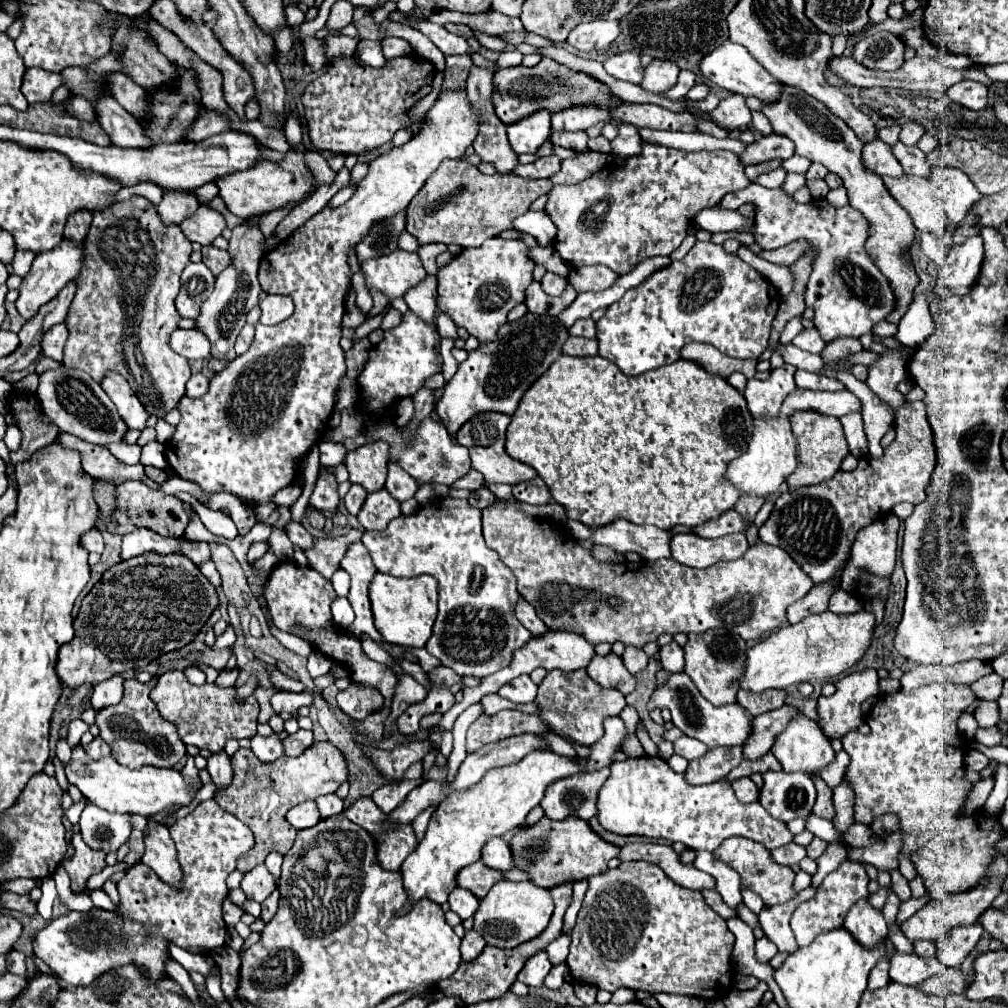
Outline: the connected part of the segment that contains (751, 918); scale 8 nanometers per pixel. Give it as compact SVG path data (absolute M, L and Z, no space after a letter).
M743 904L739 906L739 910L737 910L737 914L739 914L739 918L741 918L741 920L743 920L743 922L745 922L747 926L751 926L753 930L755 930L755 928L761 928L761 924L759 924L759 920L757 920L757 916L755 916L753 912L749 912L749 910L747 910L747 908L743 906Z

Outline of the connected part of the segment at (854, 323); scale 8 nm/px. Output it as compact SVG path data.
M755 182L743 190L725 194L721 206L737 210L745 202L753 202L757 206L757 230L753 230L753 236L763 250L773 250L799 238L809 240L811 246L819 250L805 288L805 304L815 310L813 322L825 342L871 334L873 326L885 320L897 308L897 296L889 278L881 274L865 250L869 222L859 210L853 210L851 206L833 208L825 198L799 204L791 198L785 198L781 190L769 190Z

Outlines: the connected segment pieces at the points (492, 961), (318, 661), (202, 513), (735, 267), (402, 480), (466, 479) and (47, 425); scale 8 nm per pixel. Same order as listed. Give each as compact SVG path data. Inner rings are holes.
M559 884L559 886L553 886L549 892L551 892L551 898L555 902L555 912L553 912L549 926L537 938L533 938L533 942L525 942L525 944L521 944L513 950L497 950L493 946L487 946L481 952L481 956L477 960L473 960L471 964L461 962L461 970L457 970L457 974L453 974L453 978L449 978L449 982L441 982L439 988L443 988L447 996L461 996L461 1000L465 1004L477 1004L477 1002L483 1002L483 1000L493 1000L493 998L503 996L509 990L509 986L517 980L517 974L525 966L525 962L533 954L545 950L561 934L563 914L573 900L573 884Z
M313 650L311 656L309 656L309 664L307 664L307 670L313 678L319 678L323 674L329 672L329 666L331 666L331 660L329 656L325 656L321 650Z
M178 492L175 494L183 502L189 502L194 508L195 512L199 514L201 522L205 524L205 528L219 536L219 538L225 538L225 540L233 540L237 536L237 526L235 522L231 520L229 514L225 514L223 510L211 510L207 506L203 506L201 502L197 502L194 496L191 494L185 494L185 492Z
M695 242L683 260L671 260L669 266L655 270L647 280L625 292L619 302L607 308L605 316L597 322L599 354L617 364L627 376L639 376L679 360L679 350L689 342L707 342L727 356L757 360L767 348L771 322L779 304L781 296L777 288L737 254L729 254L723 246L713 242Z
M389 462L389 476L385 488L397 502L405 502L417 492L417 482L409 478L409 474L397 462Z
M469 470L463 478L459 478L457 482L453 482L453 488L455 490L461 490L461 488L467 488L467 490L479 490L483 486L483 476L477 472L477 470Z
M11 390L7 398L7 406L9 406L9 414L13 414L23 434L19 450L9 452L11 468L15 468L19 462L29 460L35 450L41 450L43 446L55 442L55 438L59 436L59 428L51 422L43 422L39 398L31 392Z

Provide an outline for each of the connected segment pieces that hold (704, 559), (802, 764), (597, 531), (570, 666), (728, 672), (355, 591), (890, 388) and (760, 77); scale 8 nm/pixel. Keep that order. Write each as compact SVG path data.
M743 532L727 534L715 540L697 534L675 534L671 538L671 558L691 568L707 568L719 560L733 560L749 548Z
M797 718L775 738L771 752L777 756L785 772L805 772L821 776L821 770L835 760L835 750L829 738L817 728L813 720Z
M619 518L599 528L589 528L583 522L569 520L567 528L575 540L591 540L593 544L613 548L617 554L637 552L643 560L669 558L671 532L657 526L639 526Z
M547 630L547 632L541 634L541 636L531 636L531 640L529 640L523 648L519 648L519 650L513 652L513 662L511 662L507 668L499 670L497 674L493 674L493 676L489 676L489 678L483 678L479 686L475 686L475 688L465 688L465 690L463 690L463 700L457 702L457 704L453 704L453 708L447 710L447 712L443 714L443 720L441 720L439 728L441 728L441 730L451 730L455 718L457 718L467 706L479 702L485 694L495 694L503 684L507 684L507 682L513 680L515 676L531 674L531 672L533 672L535 668L539 668L539 666L543 666L545 670L553 670L553 668L561 668L561 670L577 670L577 668L585 668L585 666L591 662L593 656L595 656L593 646L591 646L581 634L577 634L577 632L567 632L567 630Z
M715 628L705 634L689 634L689 640L683 646L683 650L685 650L685 674L689 674L689 678L701 690L701 694L715 706L735 702L737 690L733 690L729 682L733 682L733 678L737 678L737 674L741 672L747 642L741 636L727 632L725 628Z
M355 542L347 548L343 560L341 560L341 568L345 572L349 572L351 576L351 590L349 590L349 602L355 610L355 622L353 622L345 631L351 636L359 636L369 634L375 642L383 642L383 638L377 634L377 630L373 630L373 614L371 614L371 602L367 596L367 586L373 578L373 574L377 572L369 552L365 550L365 546L361 542Z
M883 338L883 344L889 348L889 352L881 354L879 362L869 368L867 386L887 408L891 408L893 414L897 414L897 410L907 402L905 394L897 390L897 384L907 378L905 358L901 358L899 354L901 344L897 342L897 338Z
M725 40L713 52L703 56L699 62L699 70L707 82L721 86L725 90L731 90L735 94L741 94L741 96L755 96L759 100L773 102L773 100L777 100L777 96L781 92L781 84L749 54L749 50L745 50L743 46L739 46L731 40Z

